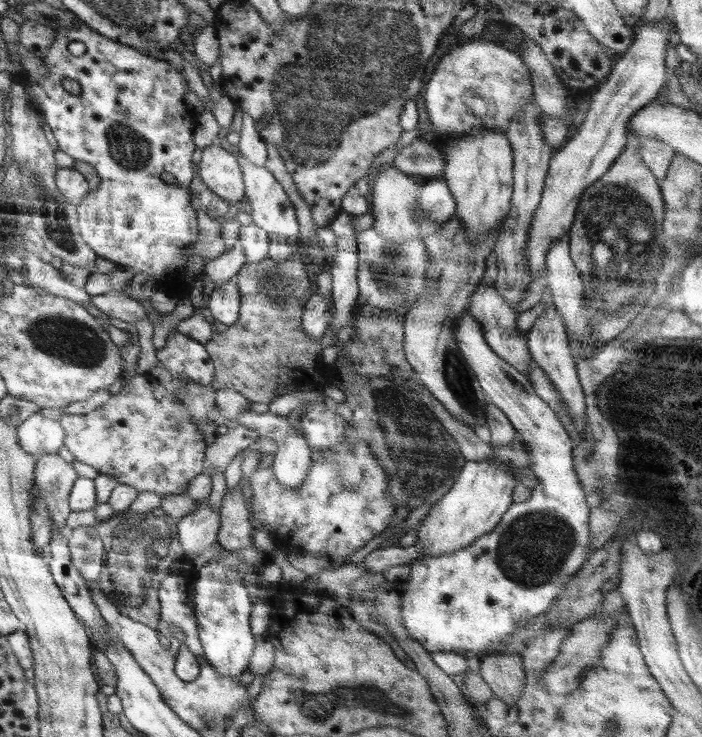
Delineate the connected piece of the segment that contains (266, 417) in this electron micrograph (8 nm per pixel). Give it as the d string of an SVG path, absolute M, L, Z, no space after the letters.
M246 411L246 414L240 416L236 422L238 422L236 423L238 425L241 425L242 422L244 422L247 427L254 429L254 432L256 432L259 437L276 441L278 450L275 453L275 458L271 467L274 476L276 476L276 480L278 480L278 484L280 484L282 488L292 490L300 488L302 484L306 482L306 476L308 476L308 472L310 472L312 460L310 460L310 446L308 446L306 438L304 438L304 432L302 432L303 428L300 426L300 420L299 424L296 424L296 426L290 426L287 416L279 416L270 413L270 411L265 412L264 414Z

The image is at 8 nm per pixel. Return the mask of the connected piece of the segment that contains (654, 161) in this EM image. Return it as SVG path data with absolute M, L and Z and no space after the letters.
M644 139L639 142L639 157L642 162L652 171L658 182L664 180L670 163L676 154L670 145L656 139Z

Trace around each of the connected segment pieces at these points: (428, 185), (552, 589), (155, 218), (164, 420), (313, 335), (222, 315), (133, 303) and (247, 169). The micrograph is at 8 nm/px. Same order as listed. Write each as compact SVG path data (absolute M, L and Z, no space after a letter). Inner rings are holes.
M442 177L429 179L420 186L418 204L423 213L436 224L446 223L456 212L453 194Z
M469 311L457 316L454 336L459 351L477 376L486 399L502 410L516 429L517 437L524 442L530 458L530 469L538 480L538 486L532 489L526 503L513 503L500 523L490 532L479 536L476 542L448 554L427 556L416 561L410 568L410 580L406 580L401 614L407 634L429 653L453 652L481 659L487 653L501 648L506 638L522 630L530 618L543 614L582 568L592 554L588 547L591 508L577 471L574 471L574 463L578 460L574 453L576 445L555 412L535 393L527 376L490 348L484 340L481 324Z
M80 22L80 26L75 28L54 30L54 34L56 34L54 43L52 43L52 46L45 56L42 56L46 63L46 72L44 72L44 74L25 73L16 77L15 88L24 95L28 94L30 105L34 106L37 111L43 114L43 118L46 119L48 126L50 126L52 130L52 134L54 134L57 140L59 149L72 156L75 160L81 160L91 164L101 178L101 183L98 185L98 188L95 191L89 191L78 205L78 228L80 237L99 257L104 257L116 263L121 269L130 269L134 274L147 275L148 278L155 280L156 284L160 287L167 287L174 290L176 295L178 295L178 292L183 292L184 290L189 291L189 286L185 285L183 272L186 261L190 258L186 249L198 242L199 233L196 212L193 209L191 192L189 191L194 176L192 154L196 145L194 145L192 132L196 129L196 123L191 111L184 103L184 95L192 92L192 90L184 83L186 81L182 75L164 58L156 58L155 56L144 54L132 48L130 45L122 45L116 42L116 40L108 39L106 36L100 35L94 29L90 29L86 24L82 26ZM76 41L82 42L84 46L86 46L86 51L81 56L71 55L70 51L68 51L68 44ZM64 78L78 82L78 86L80 86L82 90L80 90L78 94L66 92L62 87L62 80L64 80Z
M146 374L136 375L122 390L112 395L102 406L87 414L64 414L59 423L65 430L64 445L80 461L98 471L99 476L115 477L118 483L136 488L138 492L159 495L184 495L188 484L202 473L207 444L191 421L190 413L179 403L177 396L158 381L148 384Z
M317 291L306 301L301 326L309 339L319 342L333 320L333 307L331 292L330 295L323 295Z
M234 275L228 282L213 290L208 305L209 311L215 320L230 326L238 320L240 303L237 275Z
M109 291L104 294L91 296L91 301L102 314L123 320L124 322L135 323L137 320L146 317L146 309L138 301L124 295L123 292Z
M218 137L215 142L222 148L230 150L241 166L245 196L248 196L250 199L248 204L252 207L252 212L250 212L250 214L253 218L253 224L266 230L269 237L286 240L291 246L298 246L300 244L299 222L295 213L295 208L286 192L284 192L282 185L275 179L275 176L265 166L256 166L253 162L250 162L237 148L233 147L227 141L226 137L225 139Z

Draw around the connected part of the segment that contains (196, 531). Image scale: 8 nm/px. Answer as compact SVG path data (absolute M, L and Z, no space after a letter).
M207 500L196 501L196 508L180 519L177 525L184 557L187 558L187 552L198 556L217 542L220 525L219 512L210 508Z

